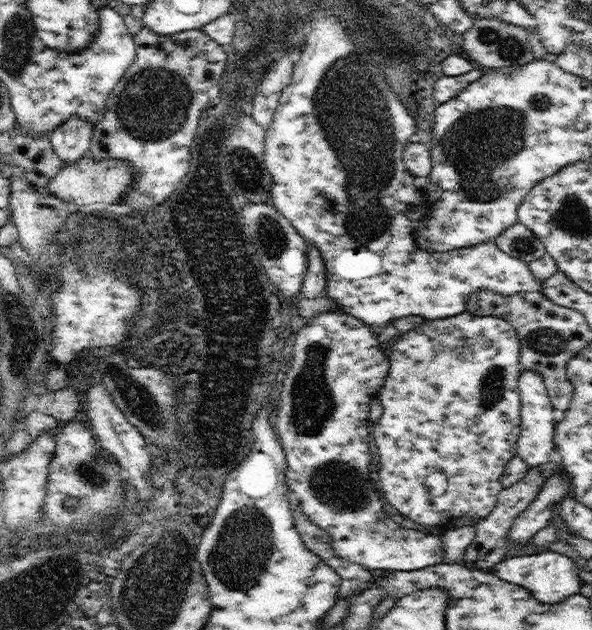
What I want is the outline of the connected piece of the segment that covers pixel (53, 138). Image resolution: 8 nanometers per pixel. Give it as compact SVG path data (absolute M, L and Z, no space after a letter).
M79 117L57 128L48 136L54 152L65 163L74 163L88 154L93 133L93 124Z

